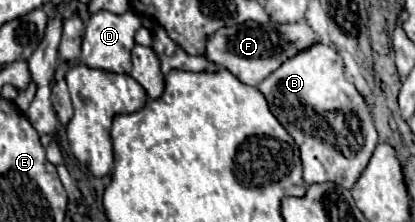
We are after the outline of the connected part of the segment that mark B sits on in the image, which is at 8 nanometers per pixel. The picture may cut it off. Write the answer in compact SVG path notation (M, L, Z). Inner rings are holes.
M314 43L308 49L298 51L294 57L284 61L274 73L270 73L258 87L270 111L280 119L280 123L290 131L300 147L300 157L304 163L304 181L314 183L336 183L340 187L352 189L362 171L366 169L376 145L378 131L372 121L372 113L352 81L344 75L344 61L336 47ZM330 113L342 113L346 117L346 147L336 147L326 143L322 137L330 129Z

